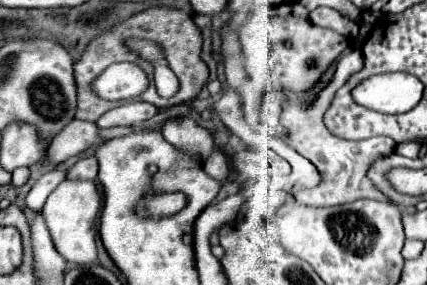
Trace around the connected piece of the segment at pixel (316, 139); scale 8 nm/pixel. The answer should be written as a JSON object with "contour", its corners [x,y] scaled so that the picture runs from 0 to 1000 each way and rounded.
{"contour":[[[822,175],[817,189],[808,182],[789,204],[789,239],[785,239],[785,260],[775,267],[775,281],[728,358],[696,365],[681,351],[663,351],[663,365],[658,365],[653,428],[672,456],[672,477],[667,477],[672,512],[681,512],[691,533],[700,533],[710,554],[719,554],[752,611],[752,639],[738,660],[710,667],[691,688],[691,702],[700,702],[705,723],[761,730],[761,723],[827,709],[836,695],[874,695],[874,702],[911,709],[911,695],[902,695],[902,681],[892,681],[892,667],[883,667],[874,632],[864,632],[859,604],[864,604],[864,582],[874,582],[874,568],[883,554],[902,554],[902,547],[920,540],[925,498],[906,477],[859,484],[859,491],[808,491],[808,484],[780,477],[756,435],[756,400],[766,386],[770,344],[785,337],[785,323],[827,260],[827,246],[845,246],[845,239],[850,239],[850,189],[841,175]]]}

